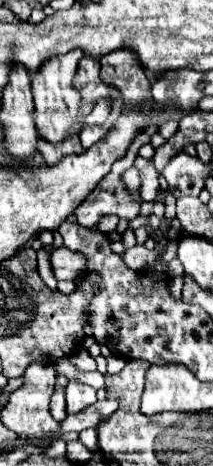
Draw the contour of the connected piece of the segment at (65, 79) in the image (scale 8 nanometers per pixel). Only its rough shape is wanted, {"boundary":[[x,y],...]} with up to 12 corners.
{"boundary":[[81,50],[45,60],[31,78],[35,124],[59,144],[79,134],[73,88]]}

